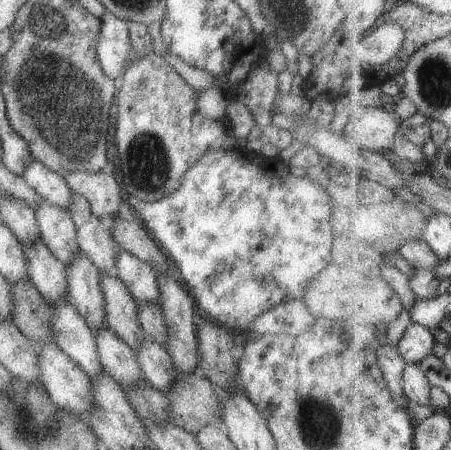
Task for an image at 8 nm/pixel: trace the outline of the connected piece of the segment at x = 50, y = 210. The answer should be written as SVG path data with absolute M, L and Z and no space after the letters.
M43 200L35 215L42 242L59 261L69 264L80 251L76 225L69 211Z

